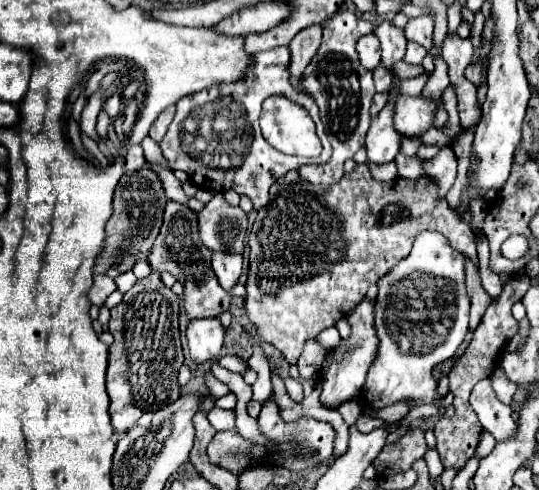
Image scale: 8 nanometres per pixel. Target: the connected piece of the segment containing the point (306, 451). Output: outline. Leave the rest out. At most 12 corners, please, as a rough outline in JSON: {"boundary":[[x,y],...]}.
{"boundary":[[274,399],[258,425],[274,441],[276,467],[302,473],[333,455],[328,423],[284,423]]}

